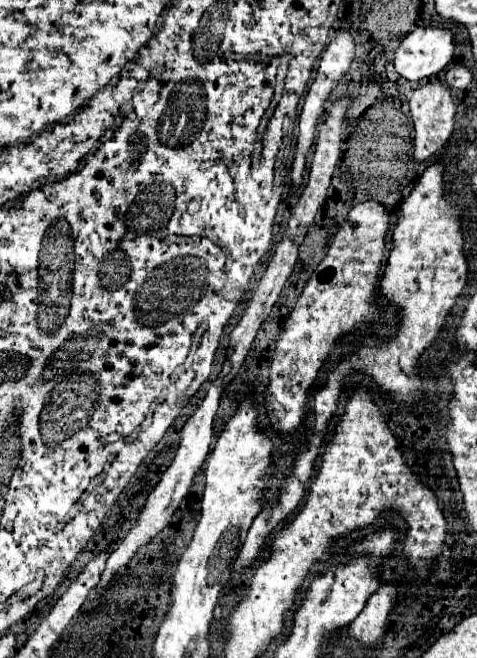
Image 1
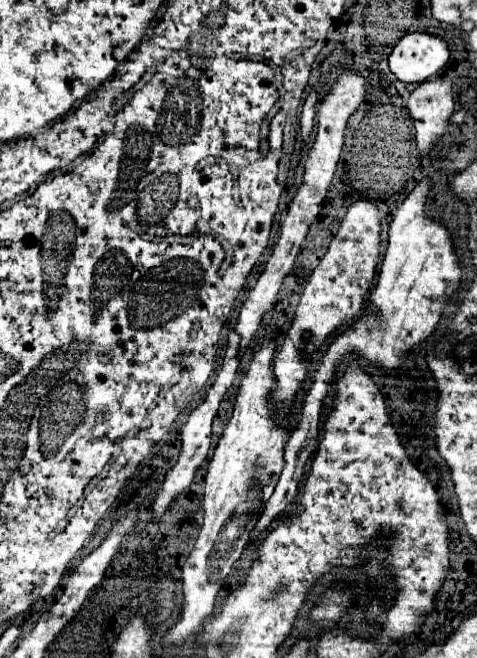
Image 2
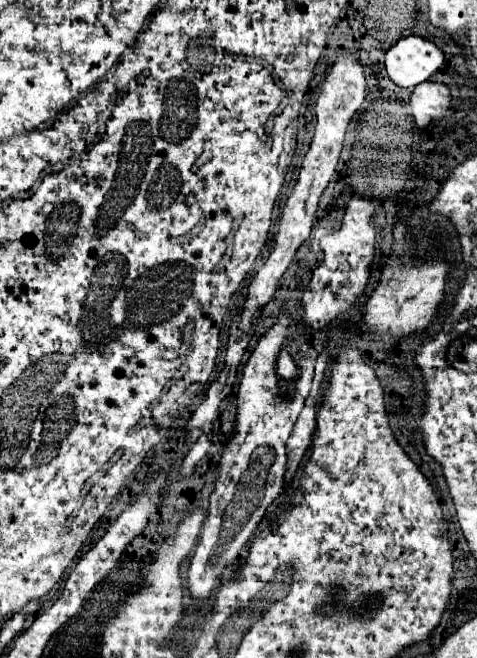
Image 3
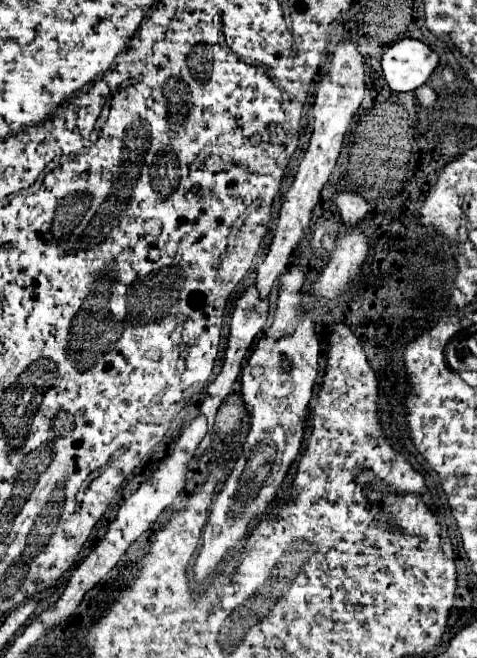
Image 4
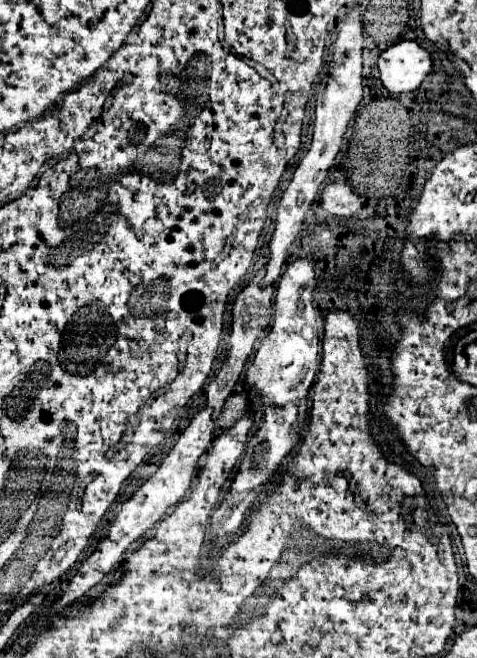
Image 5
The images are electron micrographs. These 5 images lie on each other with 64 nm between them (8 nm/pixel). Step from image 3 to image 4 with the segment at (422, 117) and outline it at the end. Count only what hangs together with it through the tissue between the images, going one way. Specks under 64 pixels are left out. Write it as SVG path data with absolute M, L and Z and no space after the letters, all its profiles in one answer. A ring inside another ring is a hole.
M420 86L420 88L416 90L416 100L418 100L418 106L430 108L430 106L434 106L434 102L436 102L436 92L434 92L432 88L428 88L428 86Z

